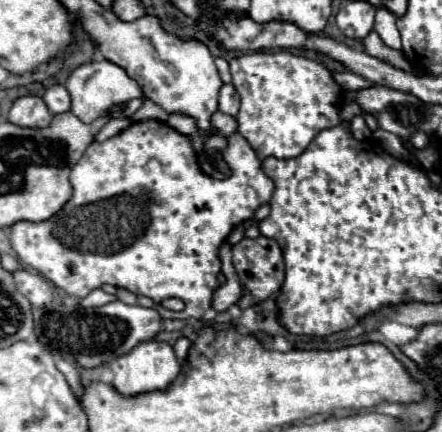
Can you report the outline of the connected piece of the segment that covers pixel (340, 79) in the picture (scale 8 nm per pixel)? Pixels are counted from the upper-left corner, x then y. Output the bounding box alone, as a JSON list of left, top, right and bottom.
[332,72,372,90]

